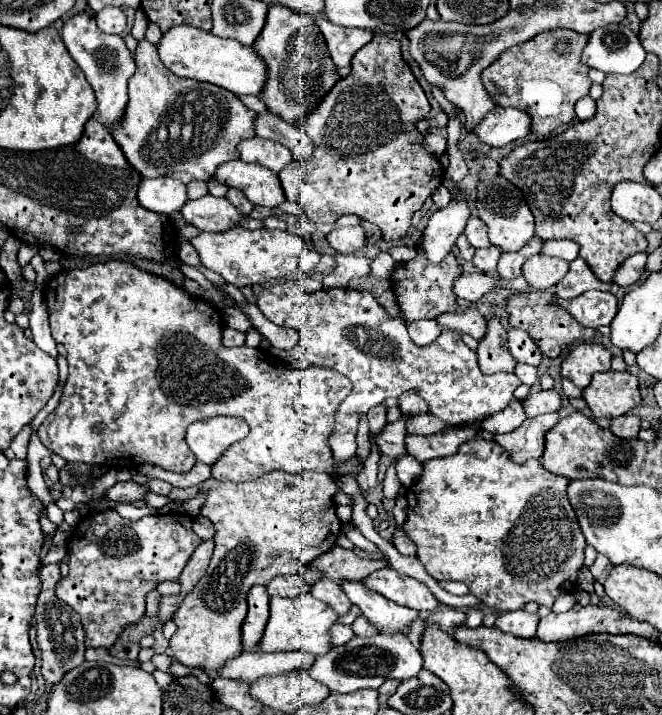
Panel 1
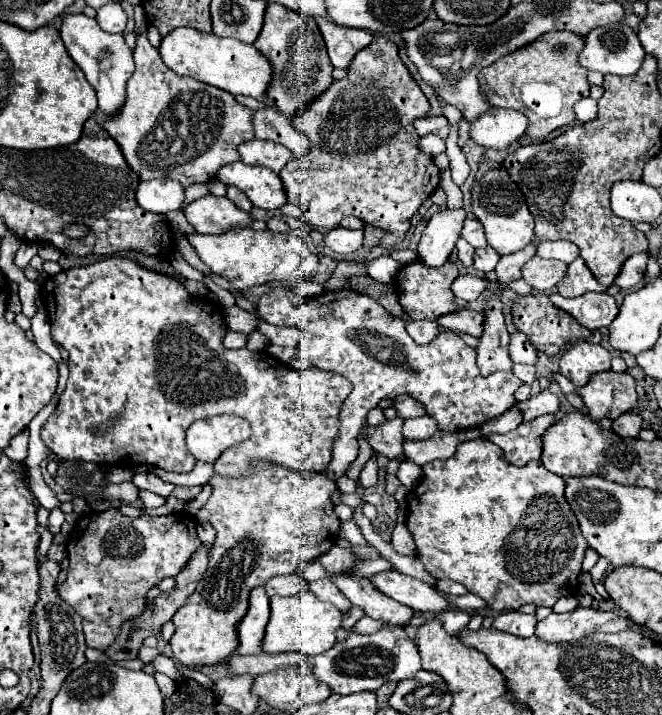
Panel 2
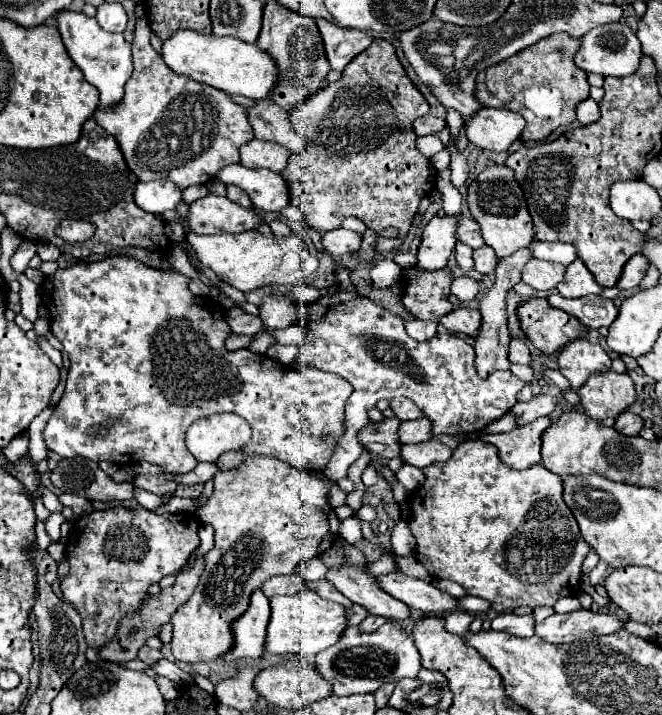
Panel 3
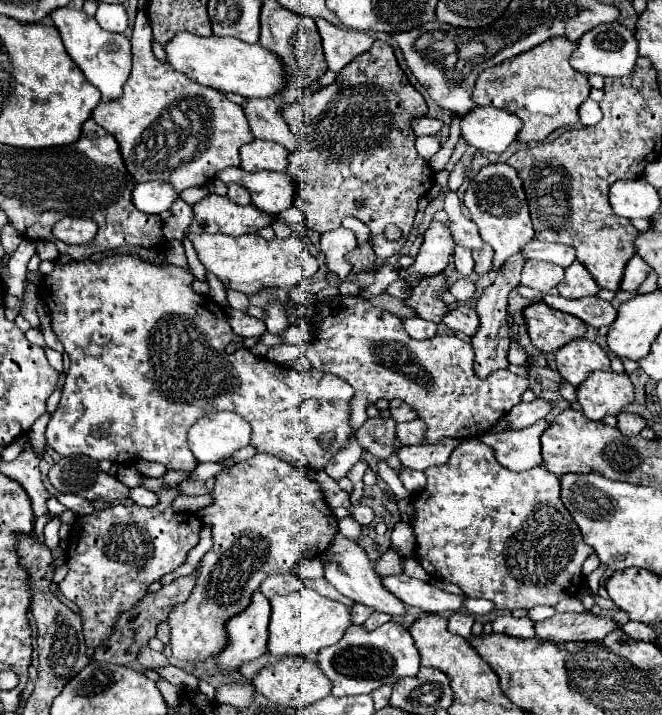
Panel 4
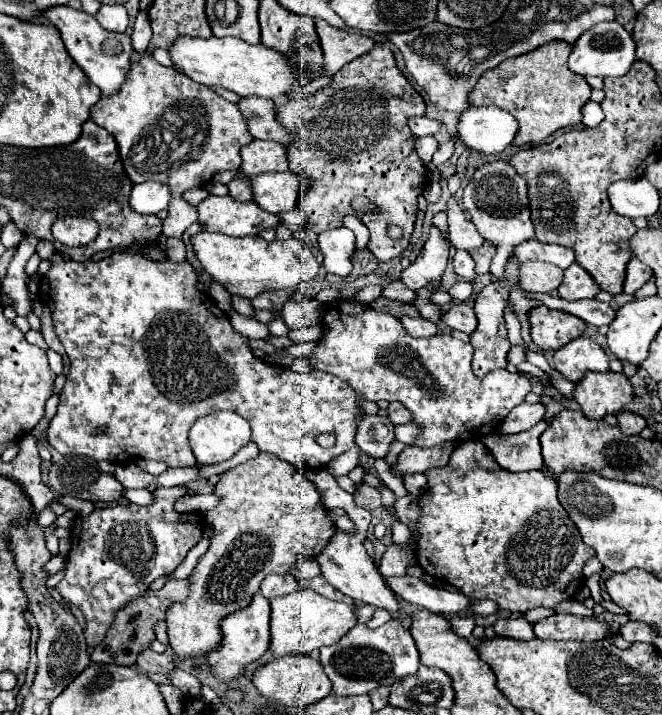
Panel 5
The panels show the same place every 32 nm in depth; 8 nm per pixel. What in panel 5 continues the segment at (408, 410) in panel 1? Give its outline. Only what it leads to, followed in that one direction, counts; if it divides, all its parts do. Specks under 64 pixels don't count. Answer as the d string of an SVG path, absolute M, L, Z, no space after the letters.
M394 402L394 404L390 404L390 406L388 406L388 418L392 420L392 424L394 424L394 426L398 426L398 424L406 424L406 422L410 422L410 420L412 420L410 412L406 412L406 410L404 410L404 406L400 406L398 402Z

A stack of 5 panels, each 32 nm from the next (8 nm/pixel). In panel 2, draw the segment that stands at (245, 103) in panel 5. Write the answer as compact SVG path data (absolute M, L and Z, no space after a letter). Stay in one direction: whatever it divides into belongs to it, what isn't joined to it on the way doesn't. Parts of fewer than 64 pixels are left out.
M264 104L264 108L254 110L252 124L254 124L256 138L280 142L282 146L286 146L298 158L308 154L308 148L310 148L308 138L302 136L294 128L294 124L284 114L280 114L280 110Z

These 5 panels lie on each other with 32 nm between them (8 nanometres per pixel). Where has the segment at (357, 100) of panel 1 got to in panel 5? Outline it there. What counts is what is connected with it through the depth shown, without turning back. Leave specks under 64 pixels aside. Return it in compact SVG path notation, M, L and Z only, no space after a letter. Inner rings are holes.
M382 44L346 64L320 92L276 106L280 124L292 132L292 144L286 146L290 170L312 180L312 188L300 200L300 208L308 216L306 228L320 234L338 228L346 214L356 214L370 230L368 250L378 262L400 256L414 232L416 198L428 186L424 162L414 148L416 138L406 124L410 116L422 114L426 114L422 96L396 68L390 48ZM356 196L366 196L380 212L354 212L350 202ZM390 224L398 224L404 230L402 238L388 238L386 228Z

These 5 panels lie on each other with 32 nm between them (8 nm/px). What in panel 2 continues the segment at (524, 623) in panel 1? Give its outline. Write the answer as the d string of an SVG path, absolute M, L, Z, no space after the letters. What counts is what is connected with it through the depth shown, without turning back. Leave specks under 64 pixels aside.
M504 612L494 618L492 628L502 630L502 632L510 632L514 636L528 638L528 636L534 636L536 616L534 614L520 614L520 612Z

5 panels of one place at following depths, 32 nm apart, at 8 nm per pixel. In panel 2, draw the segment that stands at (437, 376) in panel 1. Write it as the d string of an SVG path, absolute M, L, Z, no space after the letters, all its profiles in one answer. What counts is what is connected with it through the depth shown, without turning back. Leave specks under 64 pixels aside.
M274 288L260 298L258 314L272 326L298 326L302 330L302 342L289 366L296 370L314 366L336 372L354 386L340 412L340 434L334 442L334 454L326 472L332 480L346 476L348 466L358 456L358 432L366 424L366 414L384 398L408 394L436 420L440 432L458 432L480 428L484 422L510 410L516 404L514 392L524 384L512 372L480 376L474 348L456 332L446 330L430 344L416 344L404 328L404 318L388 314L376 300L354 290L334 290L304 300L292 288Z

